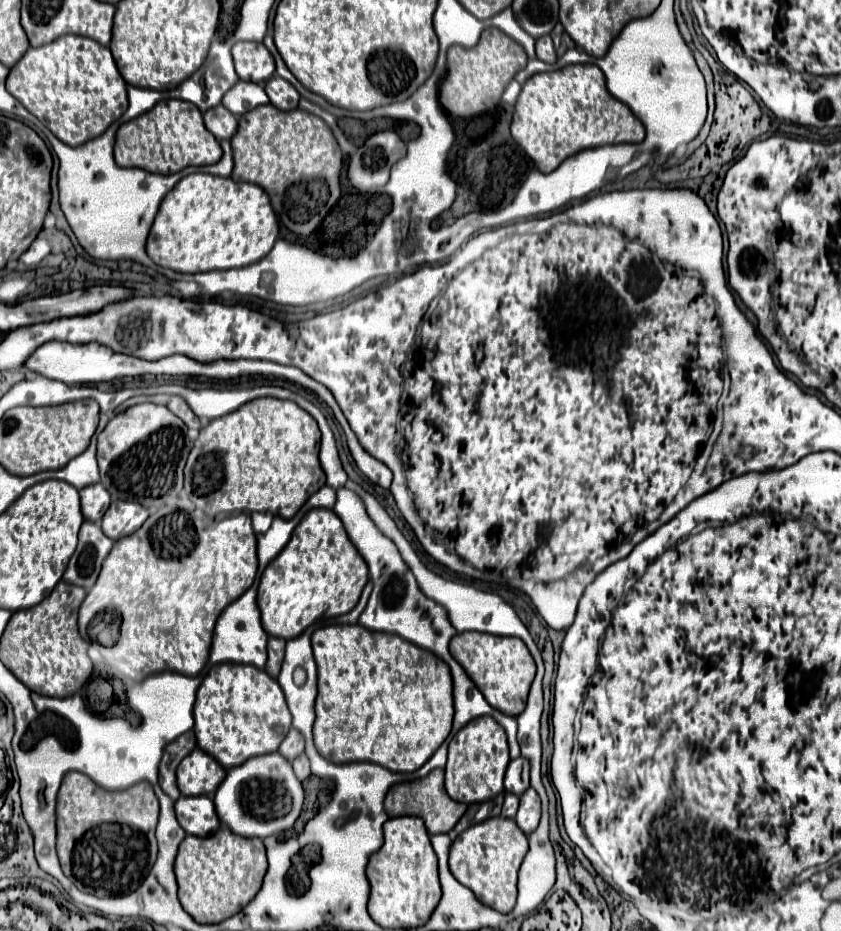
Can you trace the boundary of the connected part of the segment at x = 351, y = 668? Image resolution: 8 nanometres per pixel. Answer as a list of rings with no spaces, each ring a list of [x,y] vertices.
[[[358,623],[323,626],[313,632],[311,646],[319,684],[313,738],[323,758],[333,762],[373,762],[393,772],[415,772],[449,736],[453,722],[451,672],[435,654],[395,634],[371,632]]]

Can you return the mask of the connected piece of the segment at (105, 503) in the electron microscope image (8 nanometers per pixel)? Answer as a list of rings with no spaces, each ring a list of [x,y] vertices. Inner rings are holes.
[[[91,484],[91,486],[85,486],[79,494],[81,494],[81,510],[85,520],[99,522],[109,508],[109,502],[111,502],[109,492],[101,484]]]

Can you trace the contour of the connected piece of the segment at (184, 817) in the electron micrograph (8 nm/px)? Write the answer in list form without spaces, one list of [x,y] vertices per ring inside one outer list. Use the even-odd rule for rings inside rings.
[[[181,796],[175,802],[175,814],[181,828],[193,836],[209,836],[221,826],[213,800],[207,796]]]

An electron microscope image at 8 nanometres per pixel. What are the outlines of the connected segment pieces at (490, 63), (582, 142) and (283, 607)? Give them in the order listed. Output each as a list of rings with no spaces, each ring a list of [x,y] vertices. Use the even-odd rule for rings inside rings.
[[[487,28],[473,48],[451,46],[447,50],[447,76],[441,84],[439,102],[451,116],[471,118],[495,108],[511,78],[527,66],[525,50],[497,28]]]
[[[571,64],[563,70],[533,74],[521,88],[511,122],[513,140],[525,150],[525,154],[537,164],[541,172],[553,172],[565,158],[601,144],[643,142],[645,126],[621,100],[613,98],[605,88],[605,76],[595,64]]]
[[[313,508],[261,576],[257,604],[263,630],[269,636],[289,640],[299,636],[317,618],[347,614],[355,608],[367,580],[367,564],[351,544],[337,514],[329,508]]]

